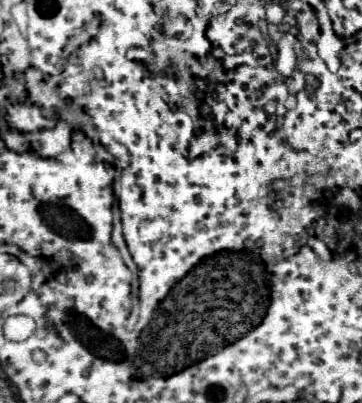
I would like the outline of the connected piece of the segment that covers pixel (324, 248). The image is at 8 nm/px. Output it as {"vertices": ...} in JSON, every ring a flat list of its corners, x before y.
{"vertices":[[309,237,307,245,324,261,331,261,334,257,329,247,317,237]]}

